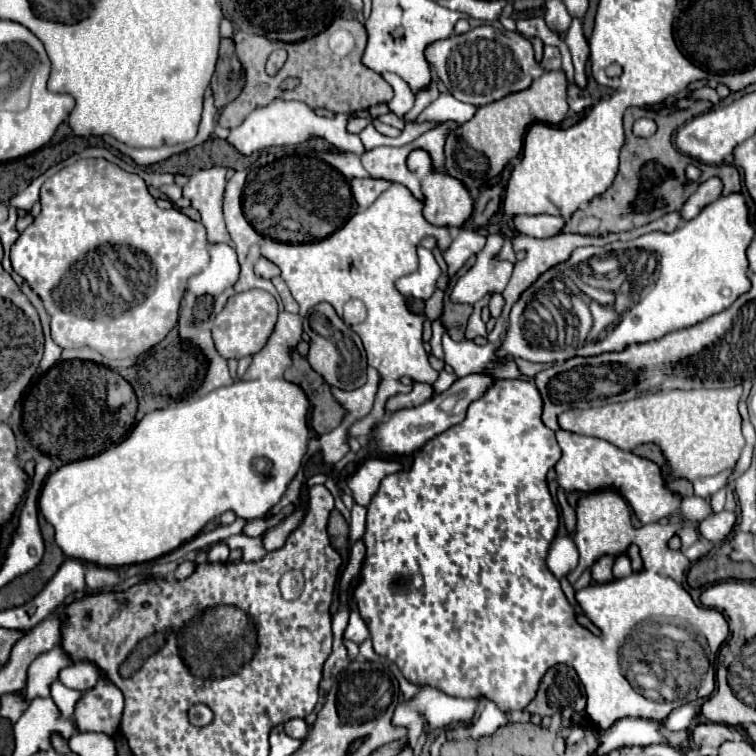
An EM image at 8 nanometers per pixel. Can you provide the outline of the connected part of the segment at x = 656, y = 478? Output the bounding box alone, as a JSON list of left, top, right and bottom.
[555,430,681,524]

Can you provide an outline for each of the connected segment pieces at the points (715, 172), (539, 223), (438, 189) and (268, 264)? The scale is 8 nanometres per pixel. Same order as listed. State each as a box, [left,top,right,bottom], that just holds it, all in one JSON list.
[[697,166,741,196],[513,214,565,238],[407,150,473,228],[255,258,281,280]]

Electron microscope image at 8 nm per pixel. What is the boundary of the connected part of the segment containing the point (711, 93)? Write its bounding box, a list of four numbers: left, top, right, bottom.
[689,86,719,106]

